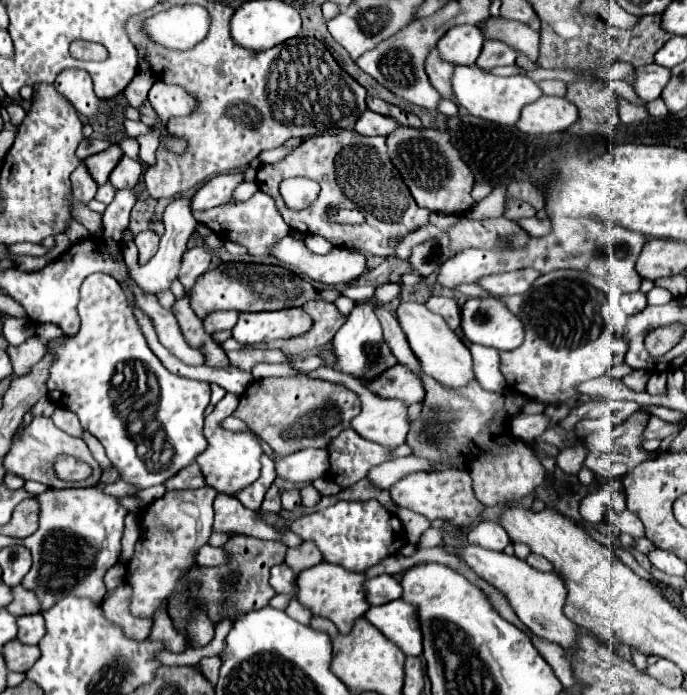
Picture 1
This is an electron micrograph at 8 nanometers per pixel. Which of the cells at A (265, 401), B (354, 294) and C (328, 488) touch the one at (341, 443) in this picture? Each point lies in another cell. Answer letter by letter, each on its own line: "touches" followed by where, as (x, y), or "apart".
A: touches (337, 435)
B: apart
C: touches (335, 482)

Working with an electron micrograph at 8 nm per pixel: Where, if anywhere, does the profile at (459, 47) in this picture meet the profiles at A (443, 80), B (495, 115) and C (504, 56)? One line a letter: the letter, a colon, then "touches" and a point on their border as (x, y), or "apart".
A: touches (443, 58)
B: touches (464, 64)
C: touches (481, 51)

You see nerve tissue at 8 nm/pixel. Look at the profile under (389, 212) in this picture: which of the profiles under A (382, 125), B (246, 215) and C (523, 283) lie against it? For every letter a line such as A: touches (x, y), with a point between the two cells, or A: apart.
A: touches (367, 135)
B: touches (277, 208)
C: apart

